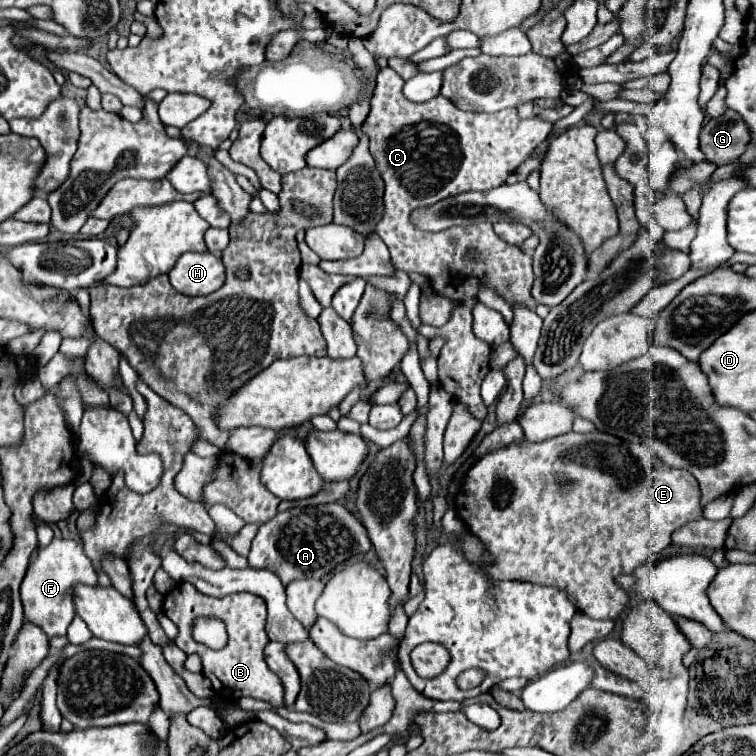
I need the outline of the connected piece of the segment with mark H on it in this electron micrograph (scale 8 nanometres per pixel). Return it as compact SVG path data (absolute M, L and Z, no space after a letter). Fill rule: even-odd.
M185 253L169 273L169 279L183 295L209 295L225 283L225 267L213 253Z

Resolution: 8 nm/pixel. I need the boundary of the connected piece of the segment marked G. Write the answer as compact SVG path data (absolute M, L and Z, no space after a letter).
M727 109L721 117L709 119L699 135L699 149L715 165L733 163L749 145L751 133L743 117Z

